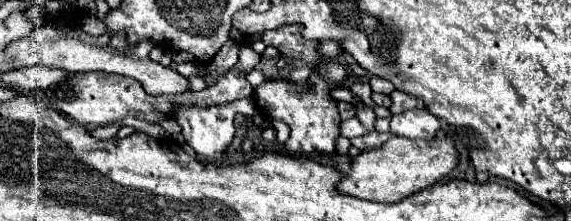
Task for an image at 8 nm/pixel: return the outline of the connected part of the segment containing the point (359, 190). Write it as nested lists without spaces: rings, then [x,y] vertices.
[[[392,136],[380,148],[360,152],[352,164],[348,176],[336,186],[340,194],[348,194],[370,202],[400,202],[420,188],[428,188],[446,178],[458,164],[458,152],[452,138],[436,136],[434,140],[408,140]]]

